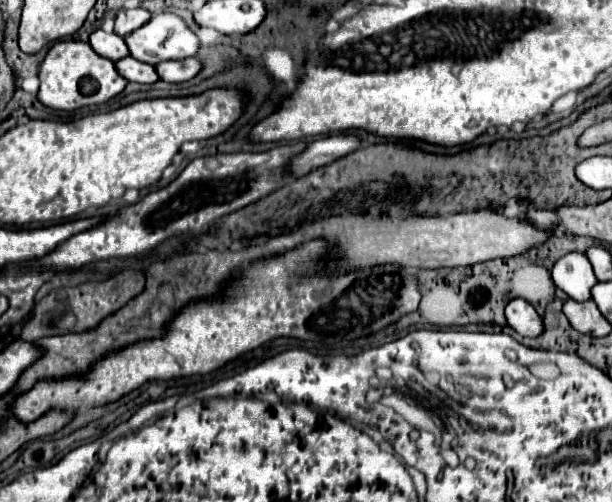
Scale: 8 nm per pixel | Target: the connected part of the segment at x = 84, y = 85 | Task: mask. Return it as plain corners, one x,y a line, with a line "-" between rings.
64,40
56,42
42,66
40,66
40,90
38,100
52,110
78,110
92,104
102,104
112,96
120,94
126,86
126,80
116,72
114,62
104,56
98,56
88,42

